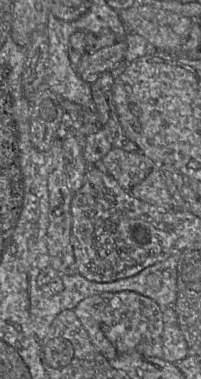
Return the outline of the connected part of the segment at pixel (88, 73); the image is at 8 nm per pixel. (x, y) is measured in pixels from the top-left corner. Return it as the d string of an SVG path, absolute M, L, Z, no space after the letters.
M120 40L112 46L87 54L79 62L78 72L84 81L94 84L104 72L113 71L125 61L126 51L126 41Z

